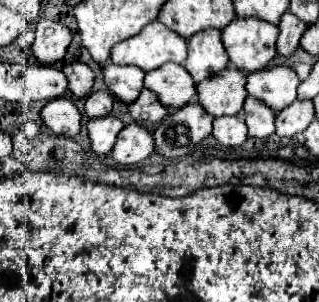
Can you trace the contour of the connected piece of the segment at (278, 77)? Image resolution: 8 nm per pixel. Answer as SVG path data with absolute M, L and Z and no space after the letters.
M274 66L266 68L264 72L248 74L246 90L256 100L262 100L274 112L282 112L288 104L296 100L296 88L300 80L292 68Z

